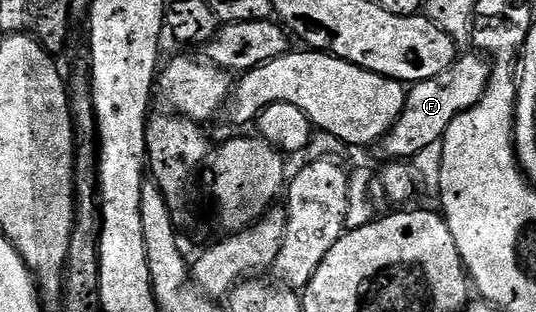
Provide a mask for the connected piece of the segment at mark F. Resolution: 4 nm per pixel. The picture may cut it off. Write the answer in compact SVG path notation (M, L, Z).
M470 51L460 56L441 75L433 75L433 79L416 81L407 89L407 106L397 119L395 126L378 142L377 149L387 159L412 159L429 143L443 140L445 131L457 115L472 109L485 95L485 87L491 78L492 62L482 52Z

